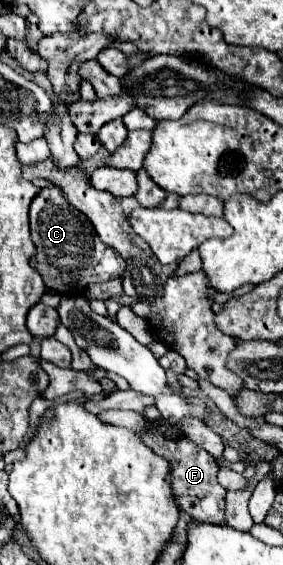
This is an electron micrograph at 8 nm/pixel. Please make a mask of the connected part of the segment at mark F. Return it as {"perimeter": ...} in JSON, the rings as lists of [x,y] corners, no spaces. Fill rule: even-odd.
{"perimeter":[[[154,428],[140,434],[140,438],[154,454],[160,454],[162,458],[168,460],[168,464],[170,464],[170,486],[172,486],[172,494],[176,498],[176,504],[198,522],[226,524],[224,522],[226,490],[218,484],[218,478],[216,478],[218,462],[202,446],[198,446],[196,442],[192,442],[186,436],[166,438],[162,432],[152,432],[152,430]]]}

